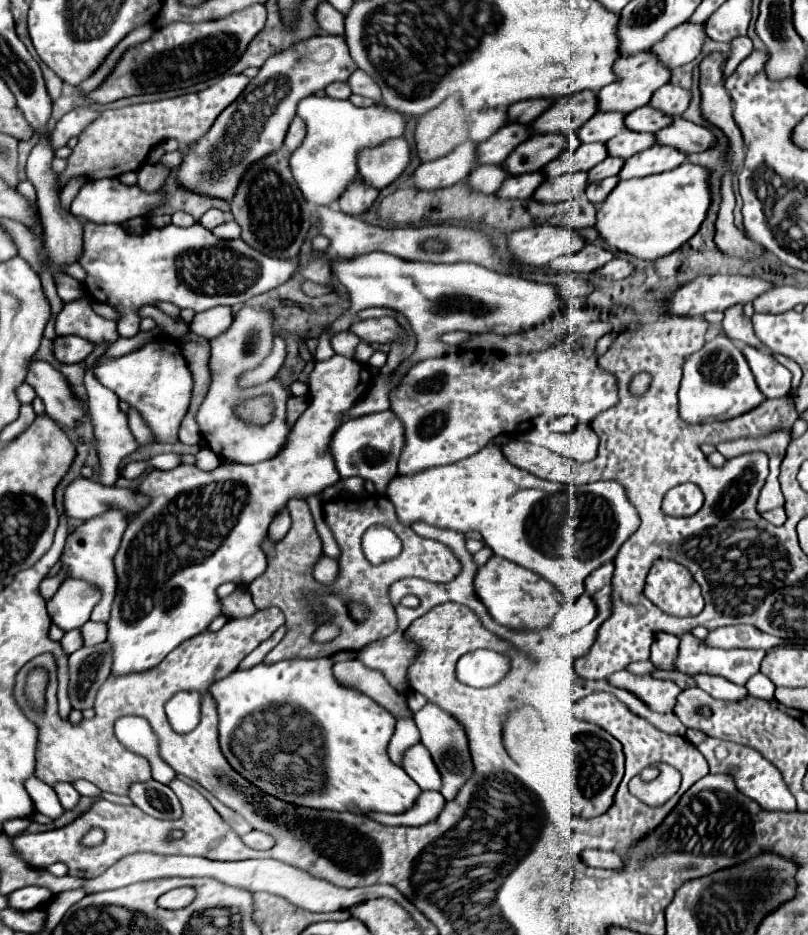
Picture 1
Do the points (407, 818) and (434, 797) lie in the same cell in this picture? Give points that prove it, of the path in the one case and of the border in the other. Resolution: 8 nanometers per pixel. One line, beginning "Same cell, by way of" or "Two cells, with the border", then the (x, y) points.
Same cell, by way of (424, 812)

